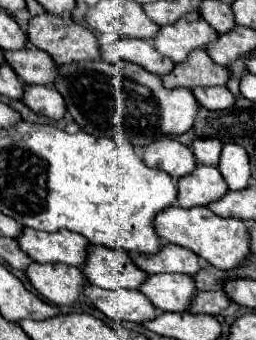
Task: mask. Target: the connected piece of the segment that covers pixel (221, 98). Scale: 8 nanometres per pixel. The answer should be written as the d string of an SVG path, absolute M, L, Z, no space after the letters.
M222 86L196 88L196 90L192 90L192 94L208 110L228 110L236 102L236 96L228 88L222 88Z

